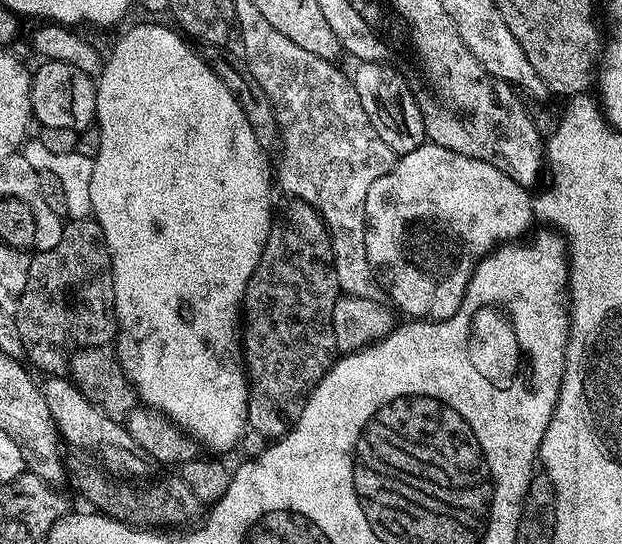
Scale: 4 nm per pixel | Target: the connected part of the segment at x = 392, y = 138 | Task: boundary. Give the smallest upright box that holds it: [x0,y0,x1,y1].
[353,62,427,154]

